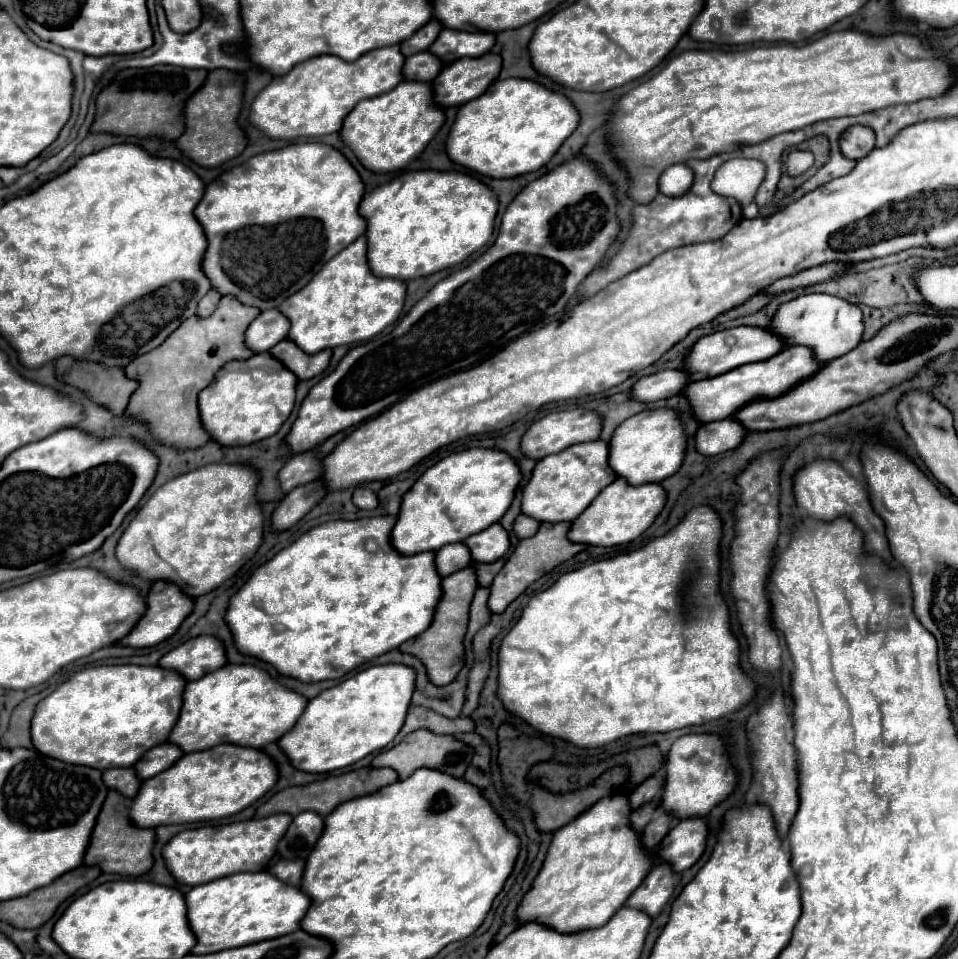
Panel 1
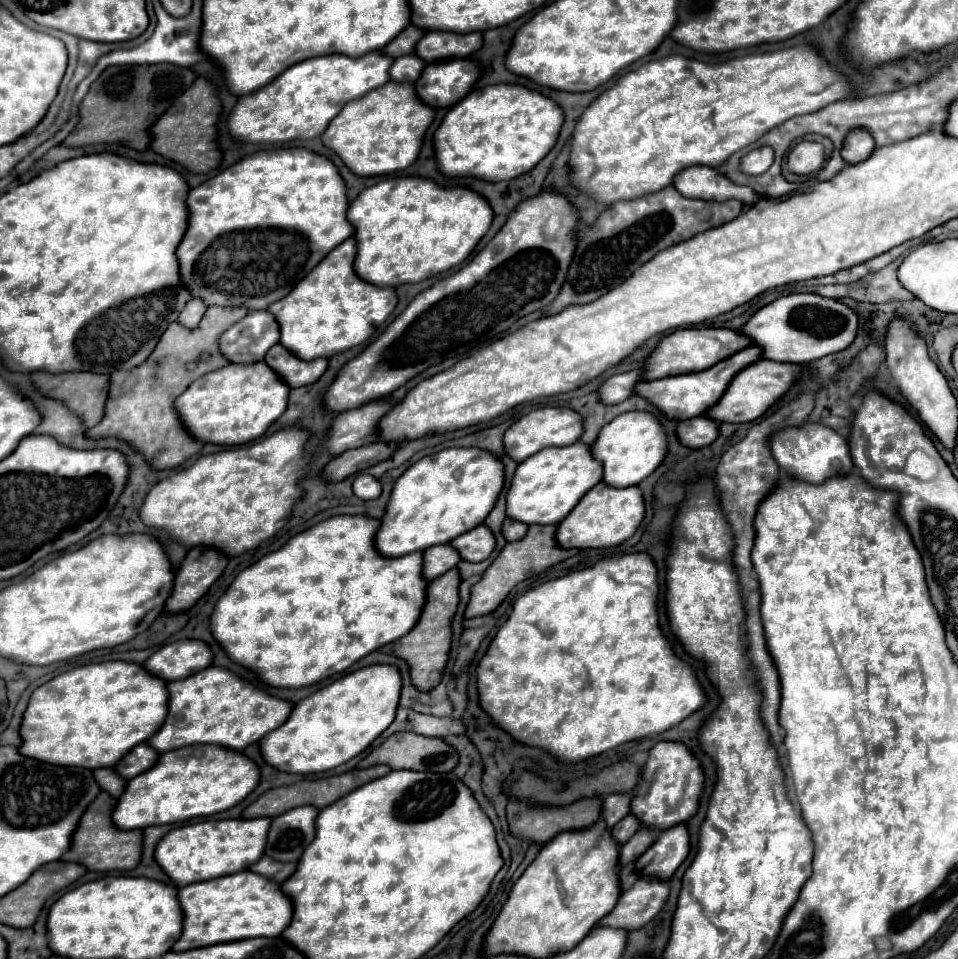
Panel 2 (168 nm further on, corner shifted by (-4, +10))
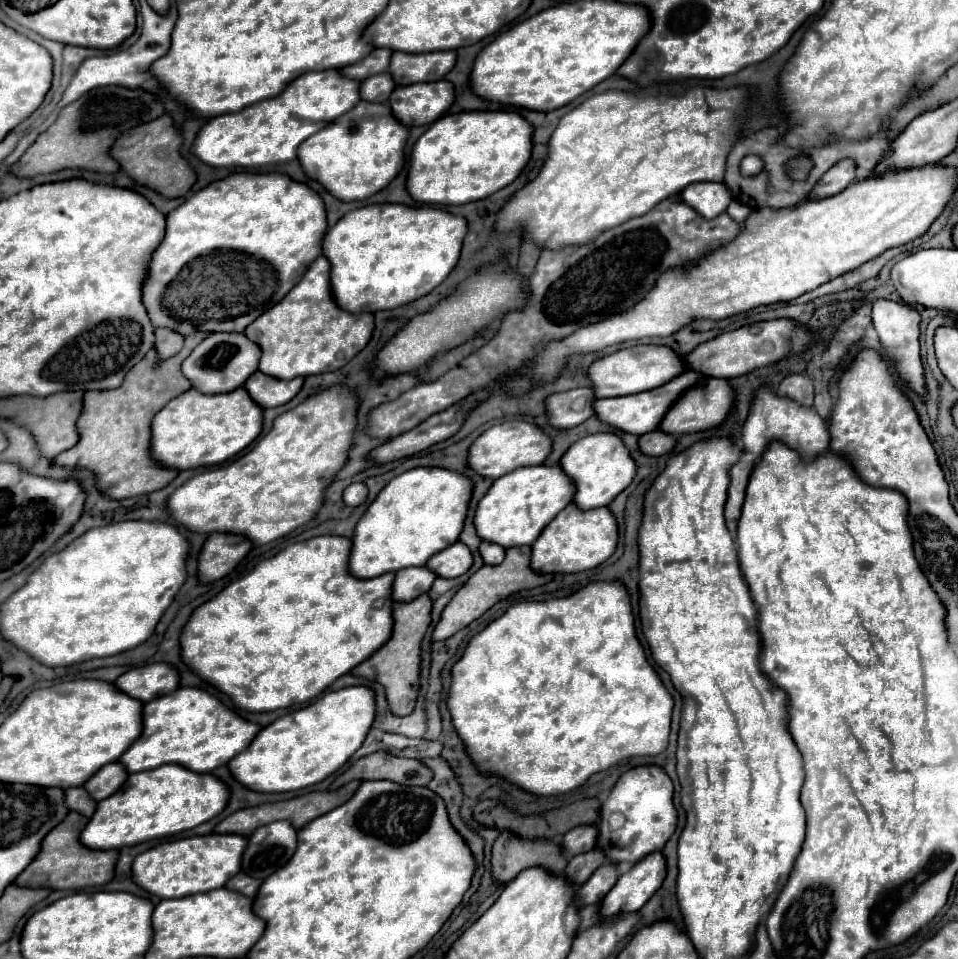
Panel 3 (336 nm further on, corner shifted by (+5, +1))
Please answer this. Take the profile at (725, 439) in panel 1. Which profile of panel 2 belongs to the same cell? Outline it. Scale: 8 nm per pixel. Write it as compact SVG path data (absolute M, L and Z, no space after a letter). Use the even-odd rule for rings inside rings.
M696 416L678 424L678 438L688 448L704 448L720 436L718 422L708 416Z

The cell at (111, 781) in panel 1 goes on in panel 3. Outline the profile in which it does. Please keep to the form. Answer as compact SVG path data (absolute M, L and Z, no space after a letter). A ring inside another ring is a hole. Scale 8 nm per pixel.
M73 787L65 791L65 805L69 807L69 811L75 811L83 817L91 817L97 803L93 799L89 799L89 793L83 787Z

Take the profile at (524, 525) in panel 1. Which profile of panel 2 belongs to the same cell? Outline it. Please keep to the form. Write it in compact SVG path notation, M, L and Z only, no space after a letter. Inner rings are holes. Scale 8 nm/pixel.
M506 518L504 526L502 526L502 532L504 532L508 542L514 542L514 540L520 540L528 532L528 526L524 522L516 522L512 518Z

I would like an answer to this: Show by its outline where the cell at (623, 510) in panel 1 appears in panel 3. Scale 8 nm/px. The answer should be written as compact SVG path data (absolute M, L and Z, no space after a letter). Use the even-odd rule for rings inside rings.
M567 505L531 547L531 569L537 573L579 573L607 561L617 547L617 521L607 507L581 511Z

